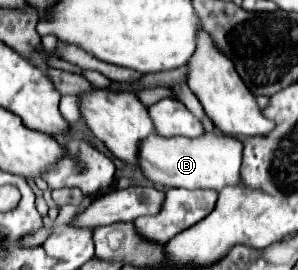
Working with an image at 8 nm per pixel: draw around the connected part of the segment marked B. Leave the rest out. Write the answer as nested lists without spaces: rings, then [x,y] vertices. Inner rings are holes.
[[[203,134],[201,138],[161,138],[149,136],[141,142],[139,164],[143,174],[157,184],[169,188],[187,188],[187,190],[221,190],[225,186],[241,184],[241,156],[243,144],[225,134]]]

